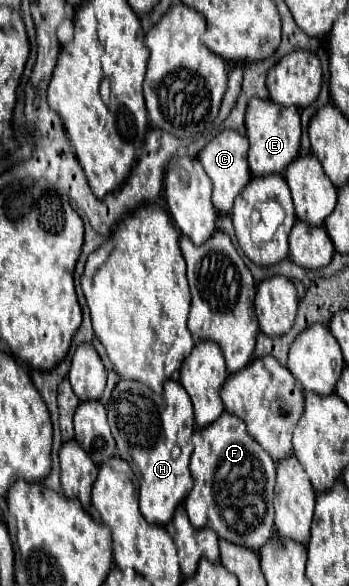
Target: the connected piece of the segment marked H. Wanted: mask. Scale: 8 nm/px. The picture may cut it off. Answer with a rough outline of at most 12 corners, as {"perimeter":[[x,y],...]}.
{"perimeter":[[120,380],[108,402],[142,516],[166,526],[192,488],[195,421],[164,394]]}

